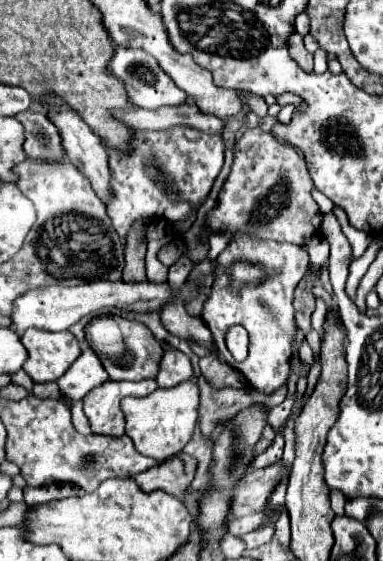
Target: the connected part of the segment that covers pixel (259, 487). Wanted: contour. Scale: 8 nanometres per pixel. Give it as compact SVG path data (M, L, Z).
M279 460L263 470L253 470L245 474L245 480L241 480L241 484L237 484L235 488L235 496L231 504L233 518L265 510L273 490L281 480L289 478L289 472L291 470L283 464L283 460Z

